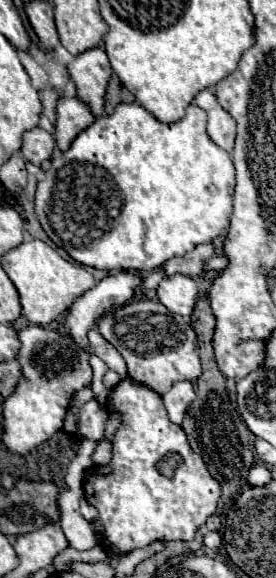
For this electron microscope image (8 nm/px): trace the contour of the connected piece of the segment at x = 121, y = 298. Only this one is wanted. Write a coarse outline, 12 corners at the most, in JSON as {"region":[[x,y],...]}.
{"region":[[113,272],[75,300],[69,336],[87,348],[87,330],[125,306],[141,286],[133,272]]}

